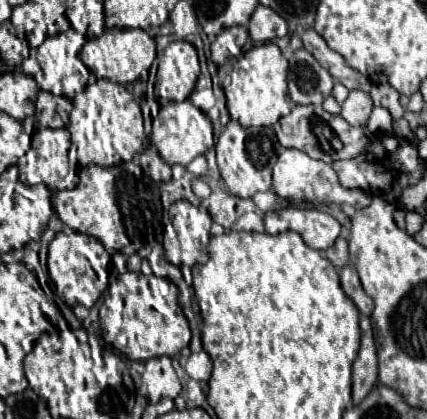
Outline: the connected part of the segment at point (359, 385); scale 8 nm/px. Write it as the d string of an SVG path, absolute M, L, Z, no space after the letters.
M367 315L361 317L361 349L353 363L353 403L361 403L363 397L378 382L377 351L371 331L371 321Z

